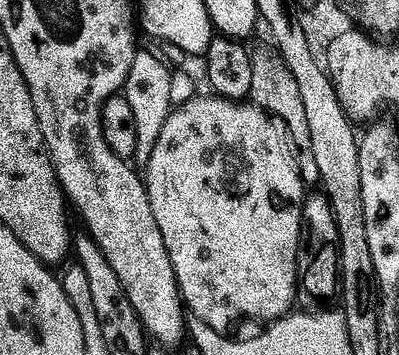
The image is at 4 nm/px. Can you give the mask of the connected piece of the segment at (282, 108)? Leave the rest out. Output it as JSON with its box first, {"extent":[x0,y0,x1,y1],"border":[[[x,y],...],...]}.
{"extent":[249,47,322,189],"border":[[[269,47],[259,51],[254,50],[252,52],[251,65],[253,77],[249,97],[252,104],[265,110],[271,116],[275,116],[286,126],[294,155],[294,163],[302,177],[304,186],[311,189],[320,186],[322,182],[311,141],[311,128],[309,128],[305,104],[303,104],[303,97],[295,77],[289,71],[286,63]]]}

